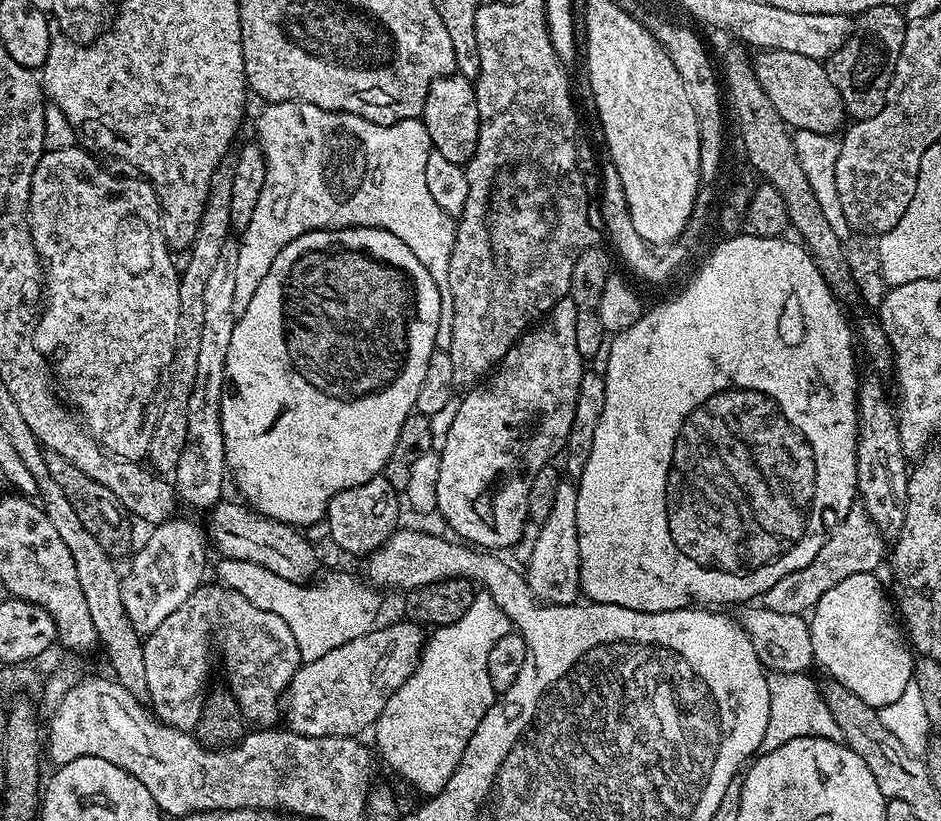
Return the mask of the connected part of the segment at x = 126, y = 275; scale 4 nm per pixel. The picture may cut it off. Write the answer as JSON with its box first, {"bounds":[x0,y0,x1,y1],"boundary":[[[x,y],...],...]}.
{"bounds":[28,146,180,462],"boundary":[[[75,146],[66,150],[45,151],[38,166],[34,166],[34,178],[30,182],[28,225],[36,253],[50,268],[53,303],[39,328],[38,339],[43,352],[49,353],[52,359],[57,360],[57,372],[60,374],[56,380],[59,387],[62,392],[62,387],[64,387],[65,394],[63,392],[63,395],[70,401],[71,407],[78,413],[84,427],[92,433],[92,437],[100,441],[105,452],[111,452],[112,455],[120,456],[123,460],[140,462],[147,457],[150,438],[154,438],[154,426],[158,426],[158,414],[164,405],[164,395],[168,392],[168,373],[174,358],[176,339],[180,333],[178,330],[180,272],[178,264],[176,268],[175,262],[172,261],[173,253],[164,241],[164,231],[160,225],[160,203],[156,197],[155,188],[139,174],[128,174],[132,176],[126,177],[123,184],[118,177],[111,176],[108,172],[92,172],[92,167],[96,164],[95,158],[97,159],[87,147]]]}

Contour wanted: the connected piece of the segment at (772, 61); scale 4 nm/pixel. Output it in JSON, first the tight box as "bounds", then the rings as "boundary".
{"bounds":[754,50,845,136],"boundary":[[[760,50],[755,53],[754,67],[766,98],[770,98],[770,106],[778,110],[789,129],[801,128],[830,136],[845,127],[844,103],[821,61],[806,58],[806,54],[790,54],[790,50]]]}

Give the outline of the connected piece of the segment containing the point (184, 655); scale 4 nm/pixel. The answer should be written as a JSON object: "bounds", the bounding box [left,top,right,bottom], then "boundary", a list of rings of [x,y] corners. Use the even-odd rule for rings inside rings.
{"bounds":[143,582,301,732],"boundary":[[[219,582],[201,583],[199,588],[158,626],[158,630],[147,635],[143,641],[146,662],[146,686],[148,687],[147,701],[156,719],[171,728],[183,732],[192,732],[198,726],[200,715],[204,709],[204,697],[209,691],[208,675],[212,672],[212,651],[220,651],[220,660],[224,663],[226,687],[232,697],[238,702],[241,714],[249,725],[260,730],[273,727],[276,719],[282,716],[282,697],[287,693],[294,674],[301,666],[298,642],[294,642],[294,634],[290,634],[290,626],[278,618],[278,614],[270,614],[254,606],[246,598],[234,590],[224,587]]]}

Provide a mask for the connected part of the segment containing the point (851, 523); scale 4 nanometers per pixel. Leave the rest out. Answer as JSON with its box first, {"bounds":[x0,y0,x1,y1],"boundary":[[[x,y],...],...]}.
{"bounds":[760,506,885,615],"boundary":[[[854,506],[837,523],[839,524],[836,530],[825,537],[822,549],[809,566],[794,571],[793,574],[786,574],[785,578],[780,578],[770,590],[764,592],[760,598],[763,607],[777,611],[778,614],[803,615],[811,611],[818,599],[838,582],[842,582],[842,579],[852,574],[868,573],[879,569],[885,541],[863,508]]]}

